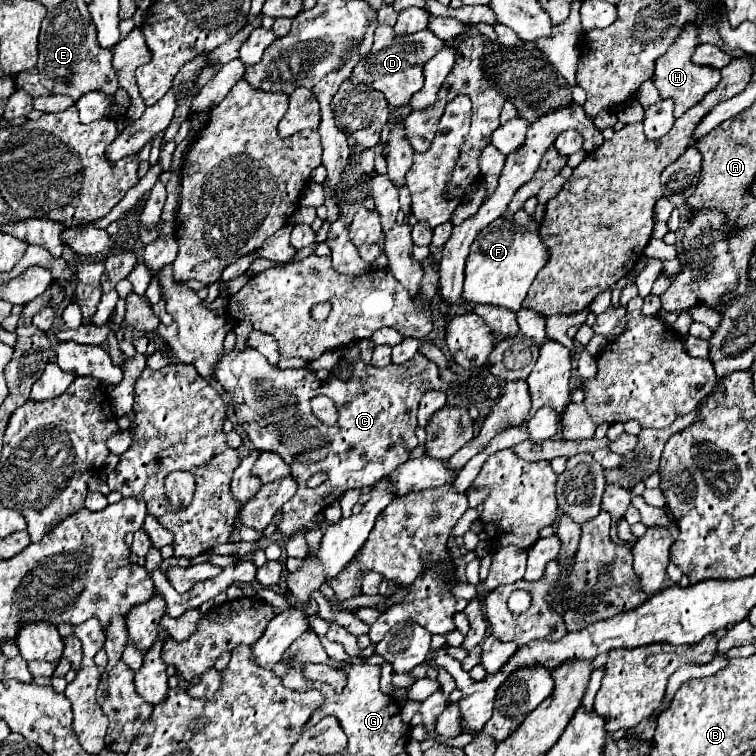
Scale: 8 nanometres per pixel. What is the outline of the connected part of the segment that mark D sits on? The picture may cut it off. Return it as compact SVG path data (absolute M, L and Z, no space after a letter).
M377 26L375 30L375 42L367 58L361 58L359 64L353 70L355 82L363 82L371 86L373 90L379 90L385 94L387 102L395 108L405 106L409 98L423 88L423 64L433 58L441 48L443 40L437 38L431 30L421 30L407 36L395 36L391 26Z

